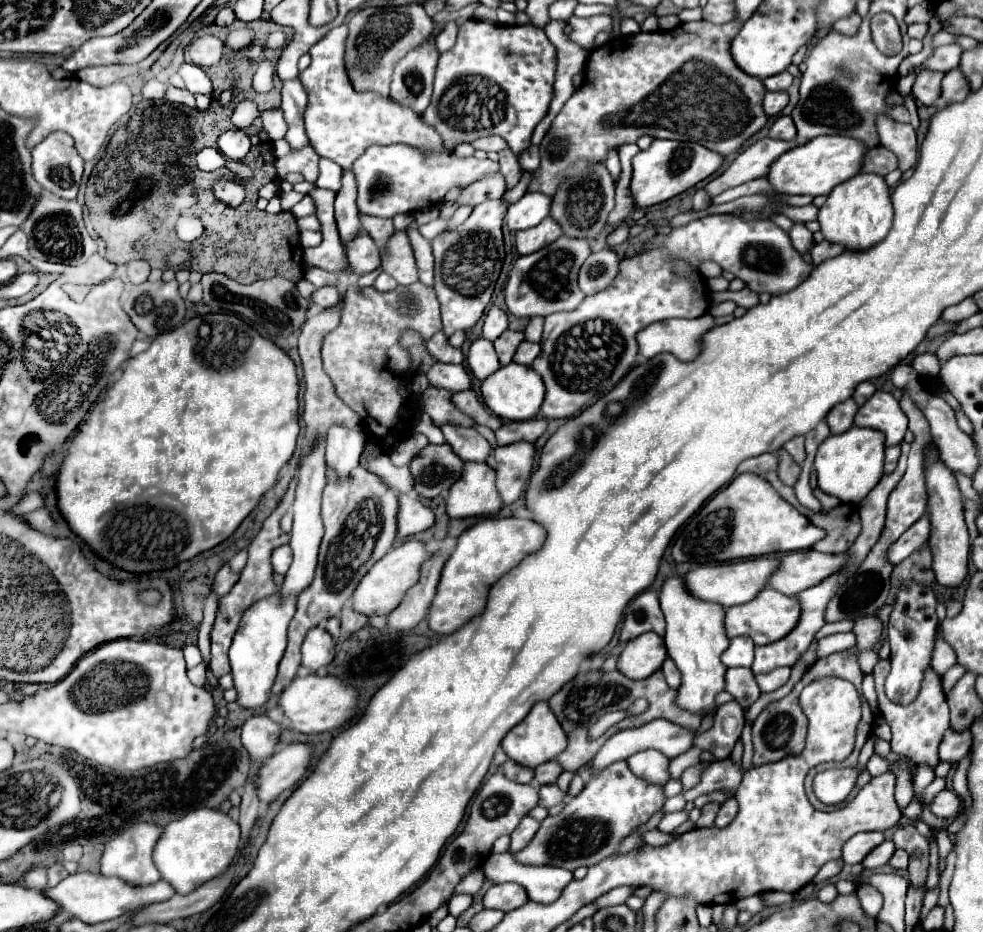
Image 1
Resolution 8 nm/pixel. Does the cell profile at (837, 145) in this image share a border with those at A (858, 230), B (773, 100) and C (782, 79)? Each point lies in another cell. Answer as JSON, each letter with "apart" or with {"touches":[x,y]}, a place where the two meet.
{"A":{"touches":[844,181]},"B":"apart","C":"apart"}

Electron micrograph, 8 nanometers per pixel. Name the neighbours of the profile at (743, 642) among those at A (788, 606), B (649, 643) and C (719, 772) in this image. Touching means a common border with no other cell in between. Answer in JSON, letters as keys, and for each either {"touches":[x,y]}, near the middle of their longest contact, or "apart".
{"A":{"touches":[744,635]},"B":"apart","C":"apart"}

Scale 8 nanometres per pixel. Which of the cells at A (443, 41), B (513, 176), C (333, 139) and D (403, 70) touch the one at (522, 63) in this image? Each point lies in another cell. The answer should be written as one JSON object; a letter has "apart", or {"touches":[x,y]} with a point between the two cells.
{"A":{"touches":[454,43]},"B":{"touches":[512,151]},"C":{"touches":[437,131]},"D":{"touches":[432,84]}}

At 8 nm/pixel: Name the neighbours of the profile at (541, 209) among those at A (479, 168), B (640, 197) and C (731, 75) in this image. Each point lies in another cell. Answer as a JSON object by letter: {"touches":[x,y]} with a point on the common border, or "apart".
{"A":"apart","B":"apart","C":{"touches":[541,191]}}

